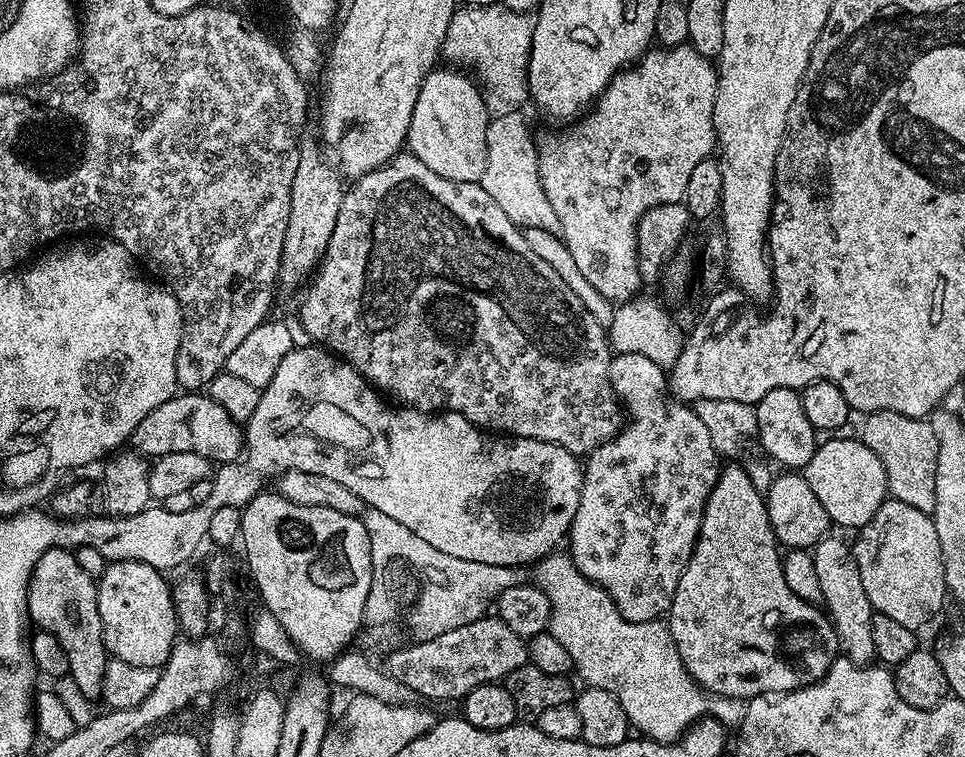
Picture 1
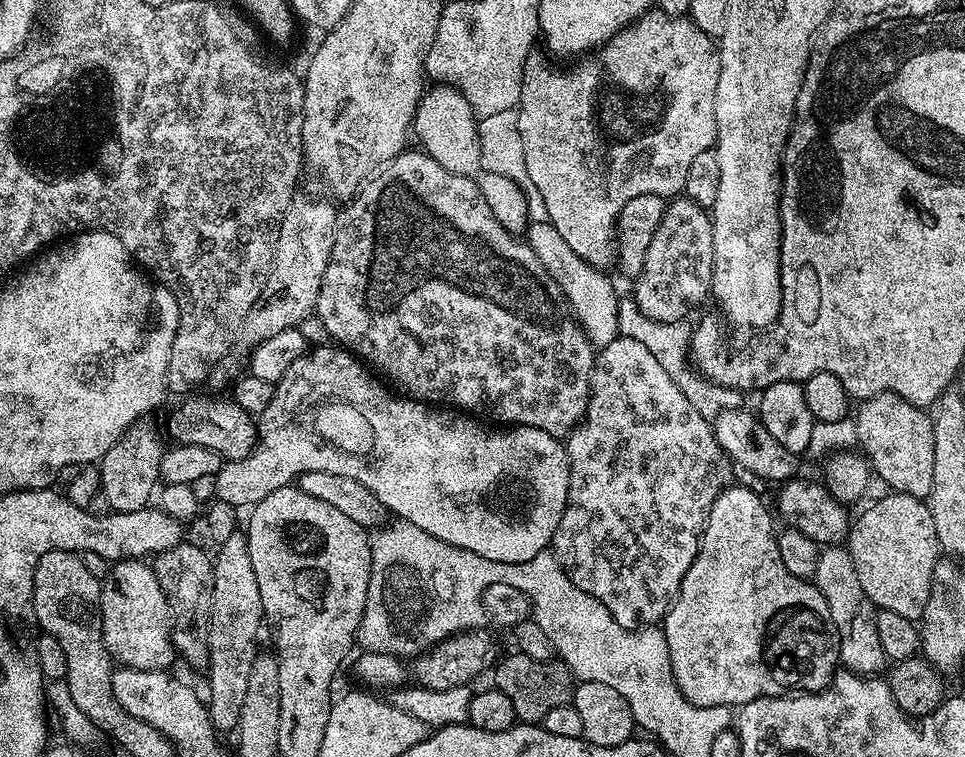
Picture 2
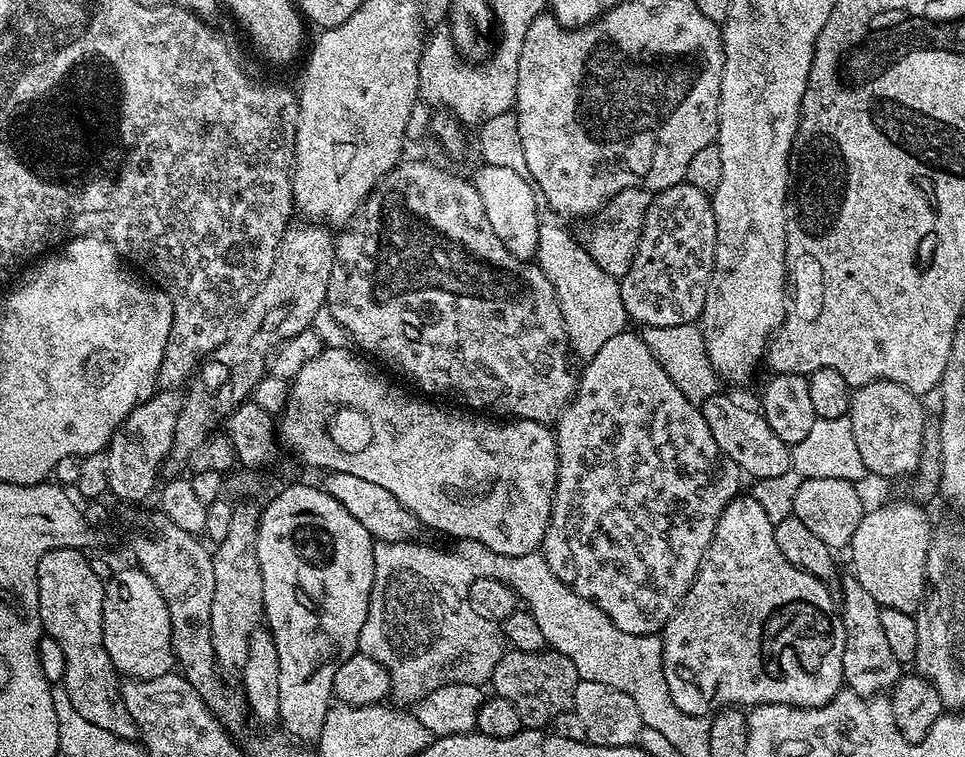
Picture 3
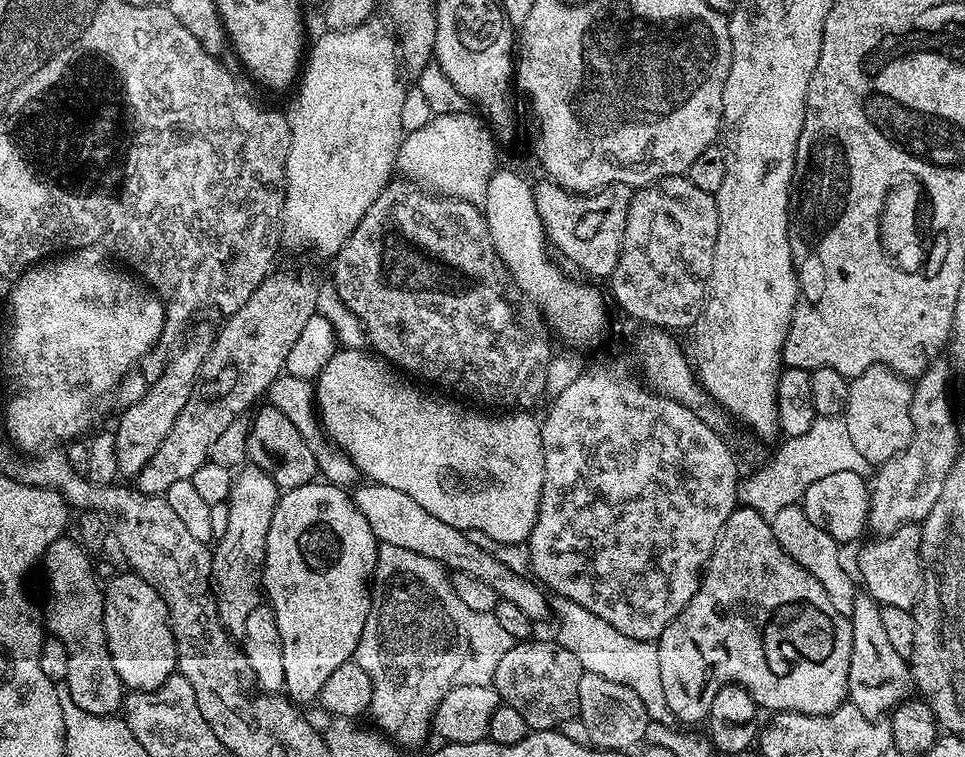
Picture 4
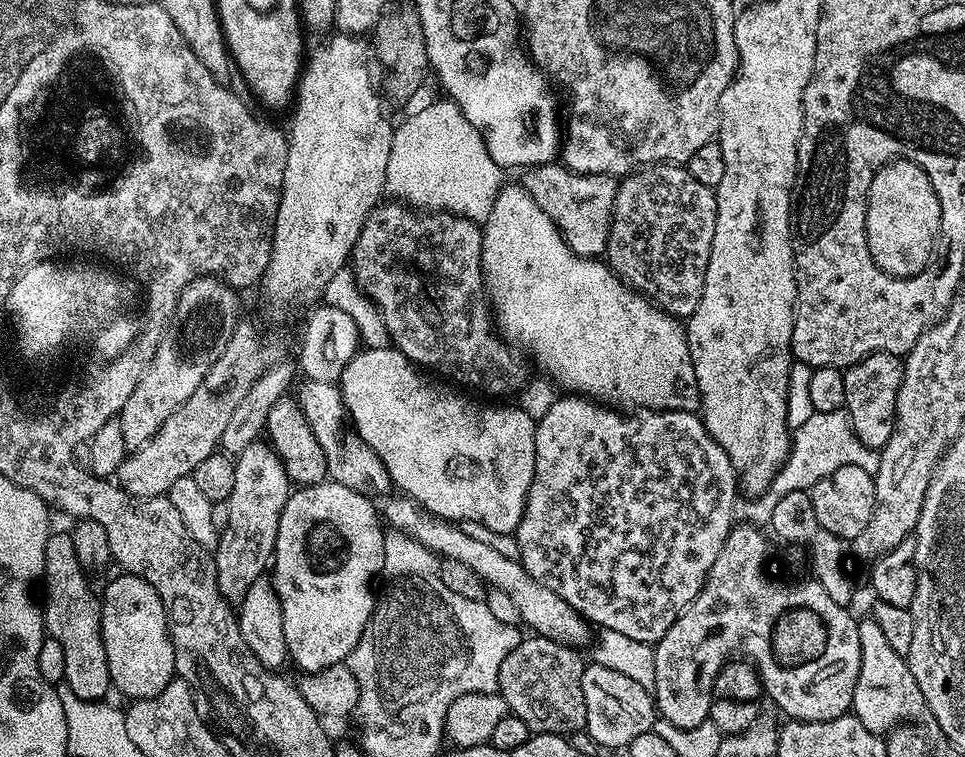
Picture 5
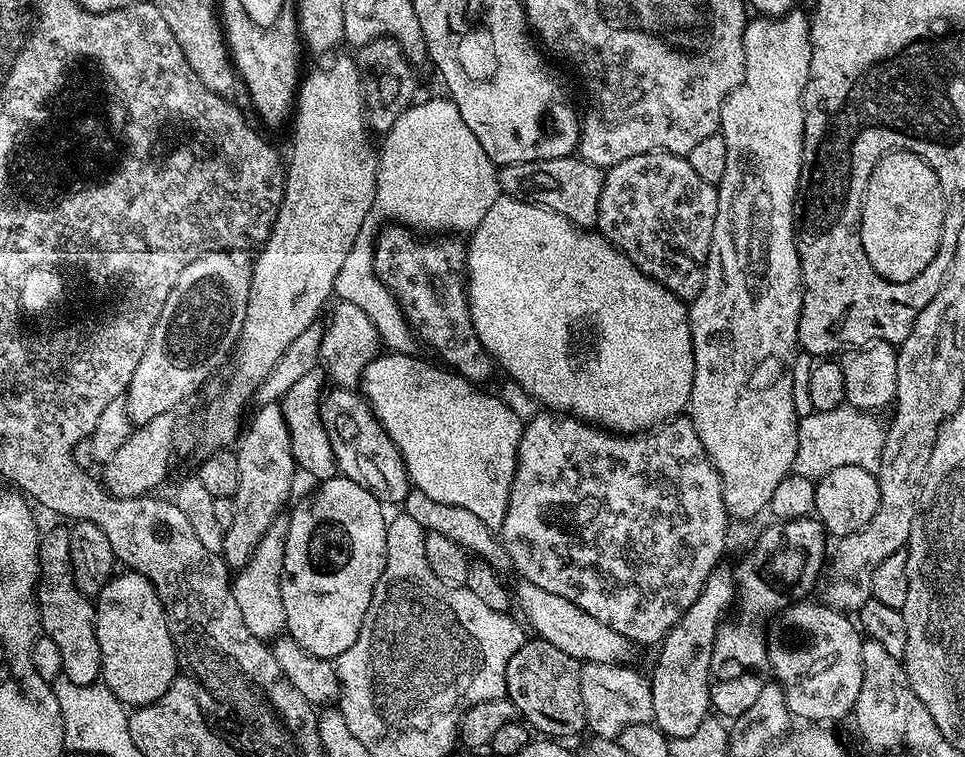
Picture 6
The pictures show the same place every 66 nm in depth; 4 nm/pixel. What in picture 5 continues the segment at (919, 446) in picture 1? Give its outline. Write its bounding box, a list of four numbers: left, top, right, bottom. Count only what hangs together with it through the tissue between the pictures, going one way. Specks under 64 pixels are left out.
[845,352,904,449]

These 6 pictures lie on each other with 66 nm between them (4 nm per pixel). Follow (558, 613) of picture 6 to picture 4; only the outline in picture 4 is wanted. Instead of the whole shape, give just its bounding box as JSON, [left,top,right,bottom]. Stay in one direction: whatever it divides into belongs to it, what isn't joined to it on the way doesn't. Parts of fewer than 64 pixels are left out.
[351,482,550,622]

